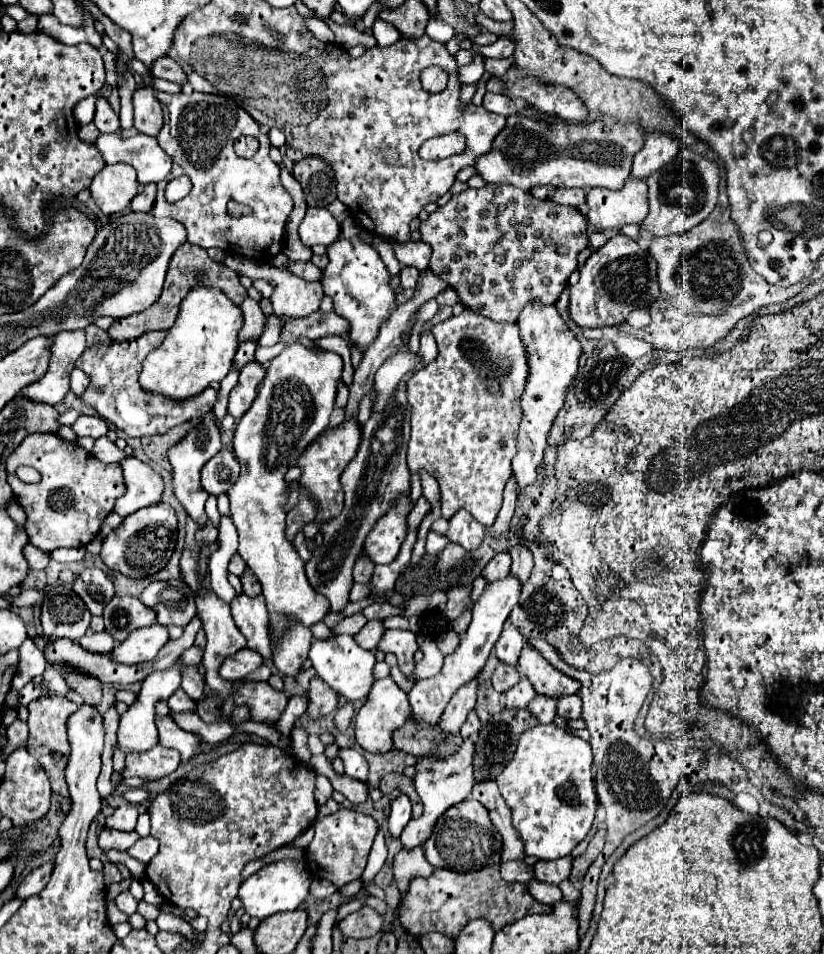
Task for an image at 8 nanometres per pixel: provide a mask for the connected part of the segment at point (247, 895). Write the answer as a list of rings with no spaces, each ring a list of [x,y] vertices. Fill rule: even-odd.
[[[280,860],[280,862],[266,864],[256,874],[252,874],[248,880],[242,882],[242,886],[240,886],[242,908],[248,916],[258,918],[258,920],[264,920],[276,912],[298,910],[308,896],[310,880],[312,880],[312,874],[310,874],[310,868],[306,866],[306,862]]]

